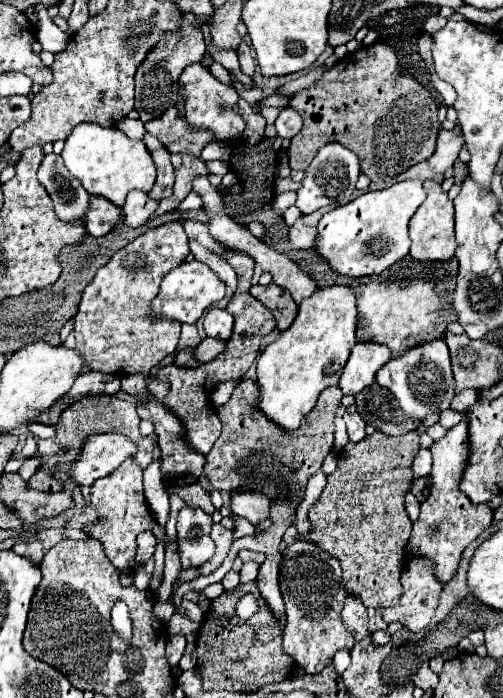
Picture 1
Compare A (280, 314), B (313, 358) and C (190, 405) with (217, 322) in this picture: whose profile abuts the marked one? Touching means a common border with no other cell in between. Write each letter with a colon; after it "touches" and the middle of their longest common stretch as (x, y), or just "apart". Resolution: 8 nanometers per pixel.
A: apart
B: apart
C: touches (232, 325)

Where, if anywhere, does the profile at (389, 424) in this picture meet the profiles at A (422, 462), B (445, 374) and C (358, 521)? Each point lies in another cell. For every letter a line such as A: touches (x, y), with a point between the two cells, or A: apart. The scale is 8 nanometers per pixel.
A: apart
B: touches (398, 403)
C: touches (394, 435)

